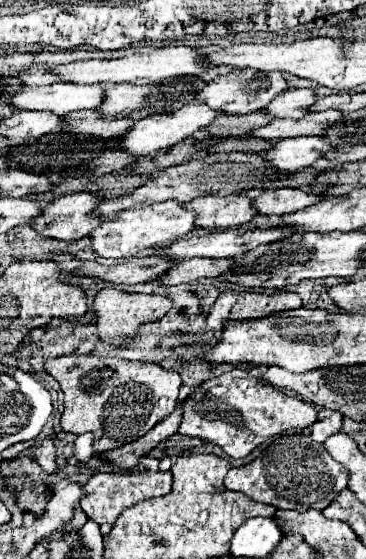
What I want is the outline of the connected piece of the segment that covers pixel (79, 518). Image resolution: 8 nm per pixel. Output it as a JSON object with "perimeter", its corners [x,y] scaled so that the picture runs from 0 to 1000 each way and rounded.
{"perimeter":[[[213,905],[208,909],[208,916],[202,916],[202,930],[175,945],[175,952],[191,952],[191,948],[202,948],[202,952],[213,952],[224,941],[230,941],[230,934],[240,930],[240,923],[224,916],[224,909]]]}

